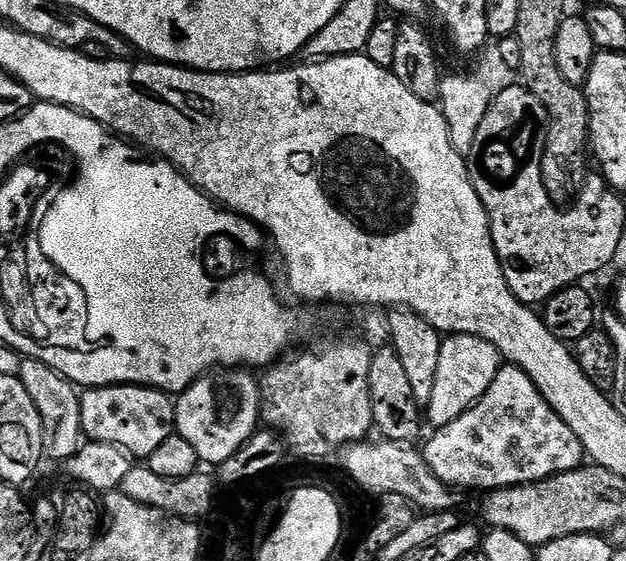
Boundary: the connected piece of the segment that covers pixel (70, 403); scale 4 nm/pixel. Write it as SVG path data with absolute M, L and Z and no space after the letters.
M25 358L20 365L19 376L26 393L30 393L30 401L38 409L38 417L42 421L43 458L63 461L78 453L82 440L85 438L82 429L81 392L77 384L71 383L65 375L60 375L50 365L37 359Z

